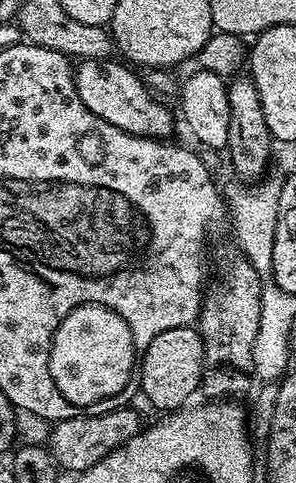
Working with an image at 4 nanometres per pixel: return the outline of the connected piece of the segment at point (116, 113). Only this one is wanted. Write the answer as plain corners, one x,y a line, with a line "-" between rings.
100,59
78,62
75,69
75,86
77,95
81,95
81,103
93,111
105,123
113,123
113,127
121,127
121,131
132,133
138,137
150,137
152,139
167,139
171,133
171,113
162,105
160,98
152,94
147,88
146,80
139,77
130,64
122,60

